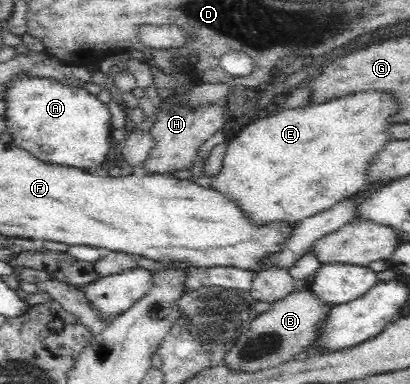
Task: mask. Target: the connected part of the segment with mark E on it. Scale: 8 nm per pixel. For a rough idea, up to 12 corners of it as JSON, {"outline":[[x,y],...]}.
{"outline":[[379,92],[284,108],[228,142],[209,187],[250,225],[364,188]]}

